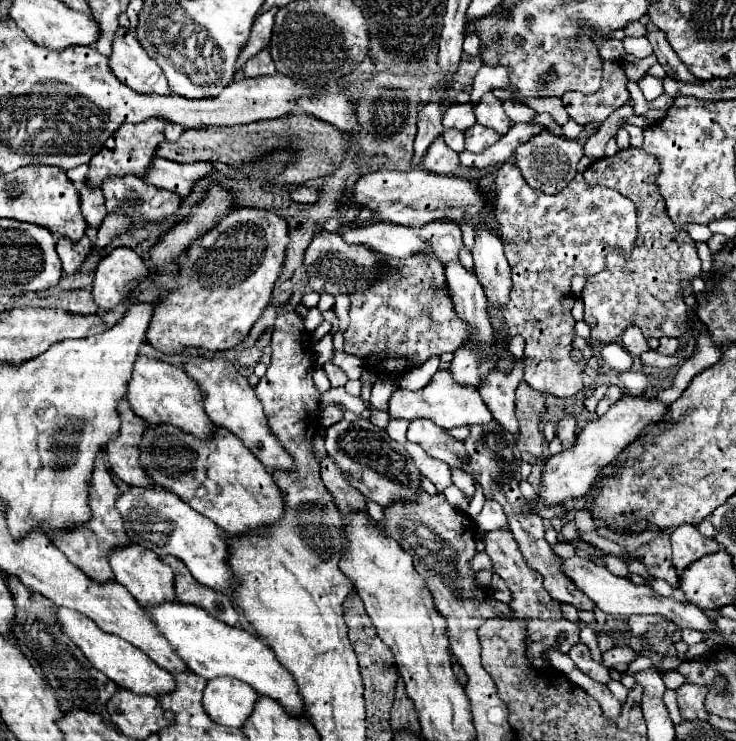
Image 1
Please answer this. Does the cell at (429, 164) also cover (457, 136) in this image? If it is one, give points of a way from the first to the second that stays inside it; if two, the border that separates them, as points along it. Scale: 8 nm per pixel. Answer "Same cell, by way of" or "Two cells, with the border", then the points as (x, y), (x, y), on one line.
Two cells, with the border (441, 136), (444, 143), (460, 155)

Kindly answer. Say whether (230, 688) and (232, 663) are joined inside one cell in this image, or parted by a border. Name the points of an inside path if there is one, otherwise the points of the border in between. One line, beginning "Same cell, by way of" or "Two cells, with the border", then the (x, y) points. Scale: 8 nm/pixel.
Two cells, with the border (207, 680), (220, 678), (223, 676), (239, 679), (241, 682), (248, 683), (248, 685), (252, 687), (253, 690), (256, 690), (259, 693), (259, 695)

